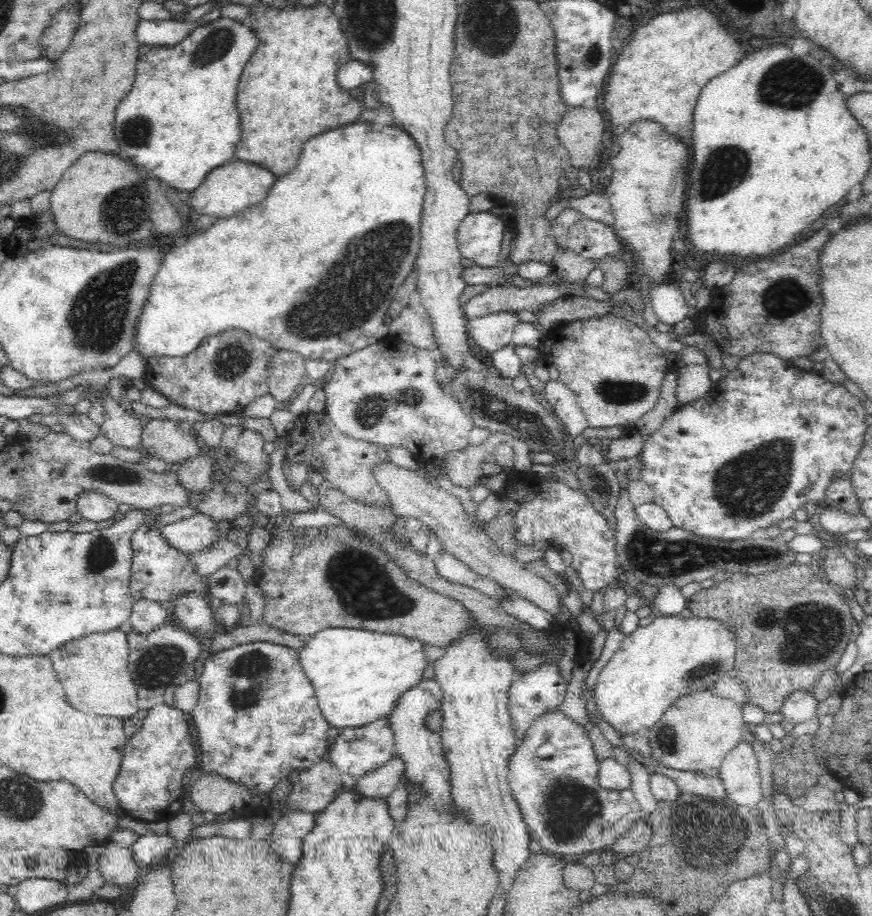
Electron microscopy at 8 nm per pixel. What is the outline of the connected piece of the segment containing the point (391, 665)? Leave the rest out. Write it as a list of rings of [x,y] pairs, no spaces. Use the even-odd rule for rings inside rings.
[[[336,627],[312,635],[298,651],[325,720],[340,729],[351,729],[388,718],[396,701],[424,679],[428,662],[423,646],[401,634]]]

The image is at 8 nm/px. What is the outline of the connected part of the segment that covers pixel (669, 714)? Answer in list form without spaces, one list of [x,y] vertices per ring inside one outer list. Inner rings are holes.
[[[709,690],[698,691],[683,696],[673,702],[662,718],[646,732],[652,749],[651,759],[660,760],[662,766],[681,771],[708,772],[719,768],[724,757],[743,740],[742,729],[747,724],[743,720],[741,708],[733,700],[722,698]]]

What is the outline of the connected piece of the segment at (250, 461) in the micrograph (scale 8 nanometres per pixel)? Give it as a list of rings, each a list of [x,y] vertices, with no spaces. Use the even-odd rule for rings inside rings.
[[[246,429],[240,432],[234,448],[237,463],[227,474],[229,480],[250,484],[252,480],[256,480],[256,476],[262,474],[262,470],[268,470],[268,456],[263,452],[264,444],[265,440],[260,433]]]

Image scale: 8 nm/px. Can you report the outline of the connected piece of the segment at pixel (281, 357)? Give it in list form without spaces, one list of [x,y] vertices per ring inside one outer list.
[[[281,348],[274,349],[274,356],[270,358],[270,362],[266,366],[269,379],[267,384],[269,385],[269,394],[281,406],[288,404],[295,397],[296,387],[301,385],[302,377],[307,374],[304,368],[305,362],[305,358],[297,352],[282,350]]]

